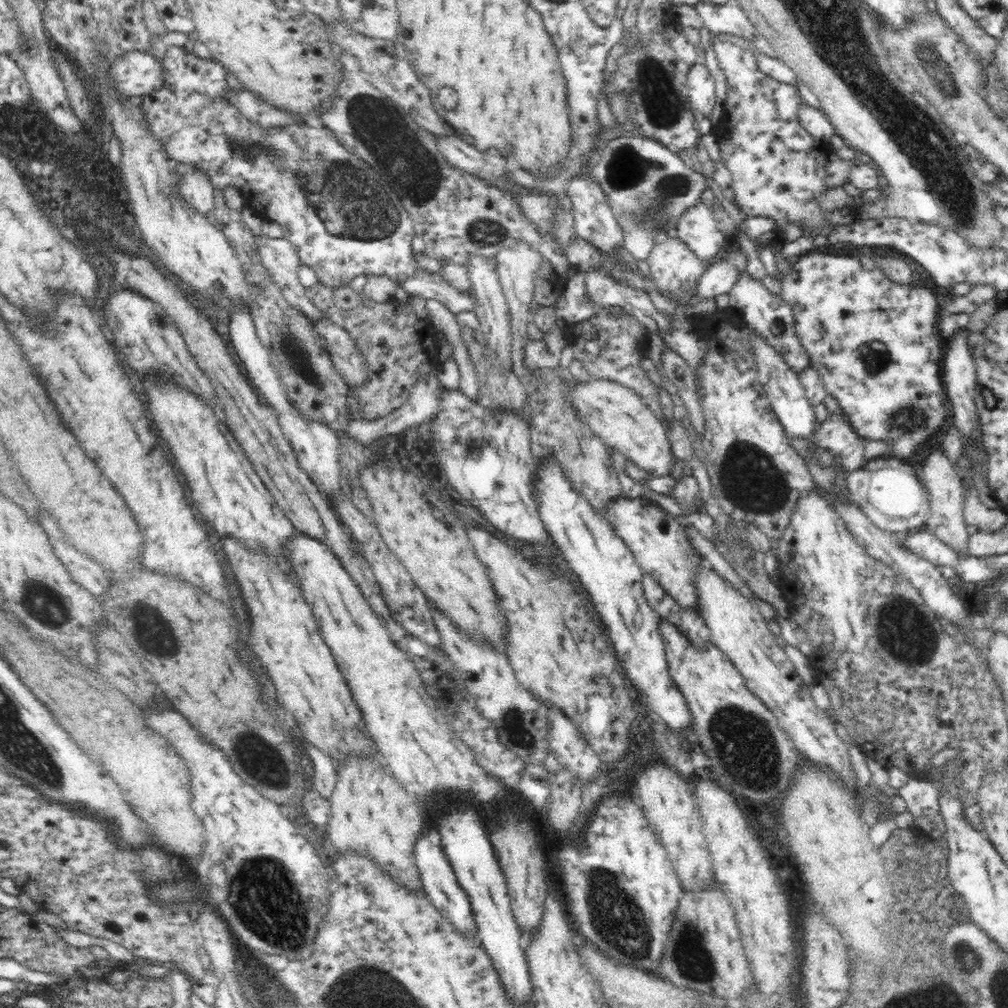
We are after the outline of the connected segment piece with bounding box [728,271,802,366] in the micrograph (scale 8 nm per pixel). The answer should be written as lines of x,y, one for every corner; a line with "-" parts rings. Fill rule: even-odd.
745,271
738,278
738,282
735,283
733,290
728,292
728,296
729,305
740,311
742,317
744,317
744,321
754,332
762,335
762,337
766,339
766,342
778,350
778,352
782,352
782,356
784,356
783,359
786,362
790,362
790,366
800,366
800,364
802,364
802,360
798,360
798,362
792,364
792,356
784,354
786,350
792,350
792,352
798,350
798,348
792,348
792,346
794,346
794,340
796,340
796,336
794,336
795,320
791,307
781,298
780,293
778,293
776,289
768,291
764,280
754,280
754,278
-
776,324
783,324
784,326
792,328
790,338
786,338
784,342
778,340
778,337
774,338
772,328
774,328

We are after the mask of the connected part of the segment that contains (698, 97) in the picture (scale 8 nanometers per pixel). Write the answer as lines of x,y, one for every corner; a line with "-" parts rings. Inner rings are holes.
696,62
687,68
685,83
689,101
694,112
708,118
716,104
714,93
714,77
710,75
704,62

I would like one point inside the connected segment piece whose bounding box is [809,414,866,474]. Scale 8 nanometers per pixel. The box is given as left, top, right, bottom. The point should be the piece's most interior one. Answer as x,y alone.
835,435

